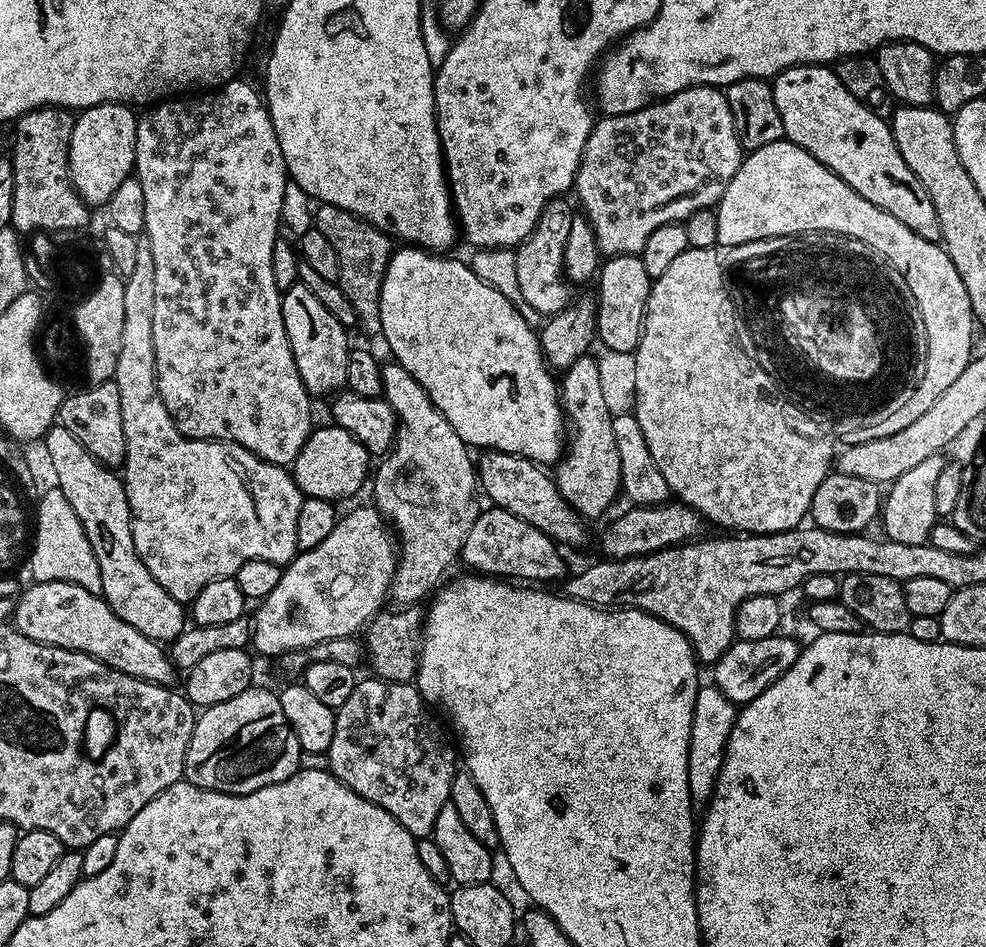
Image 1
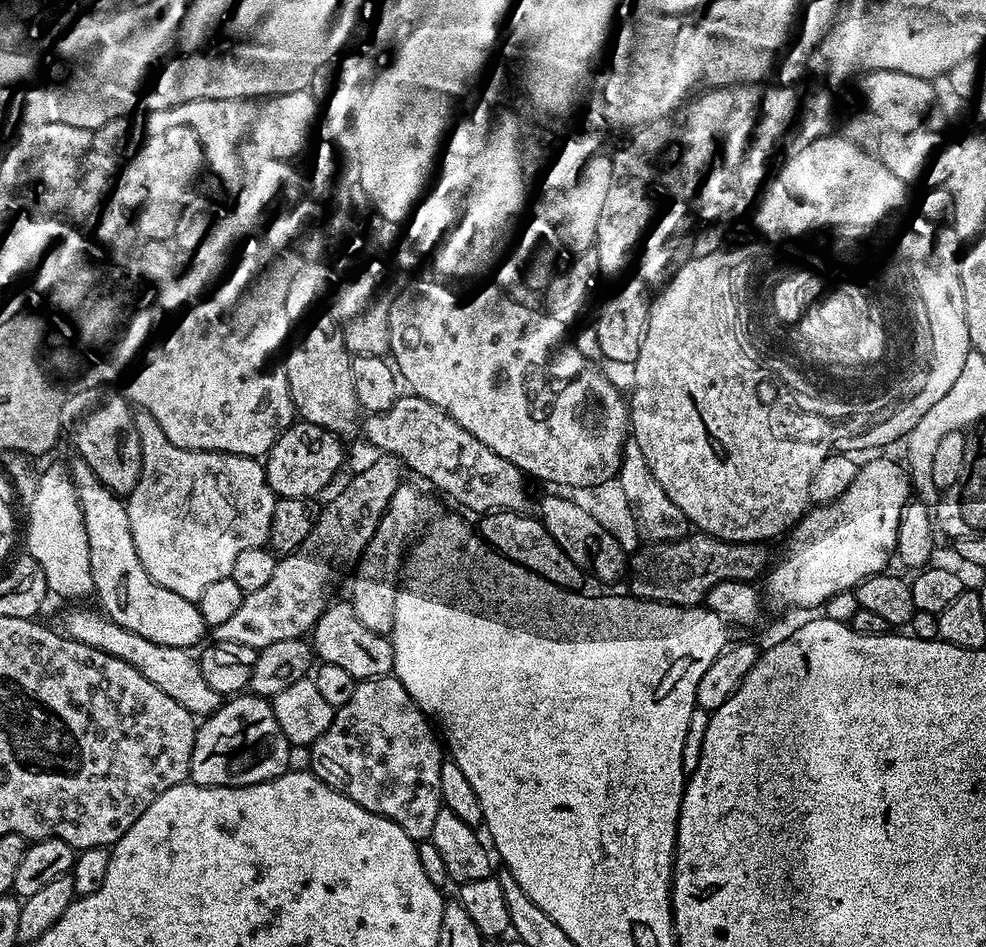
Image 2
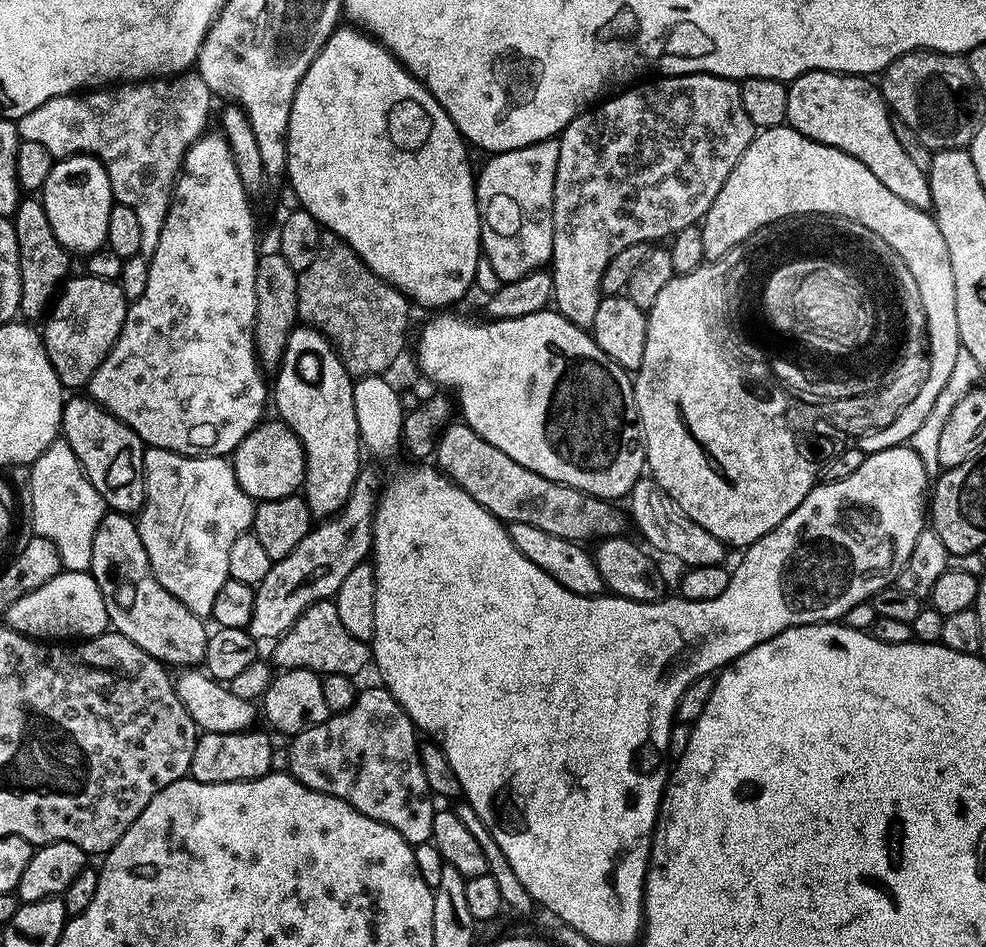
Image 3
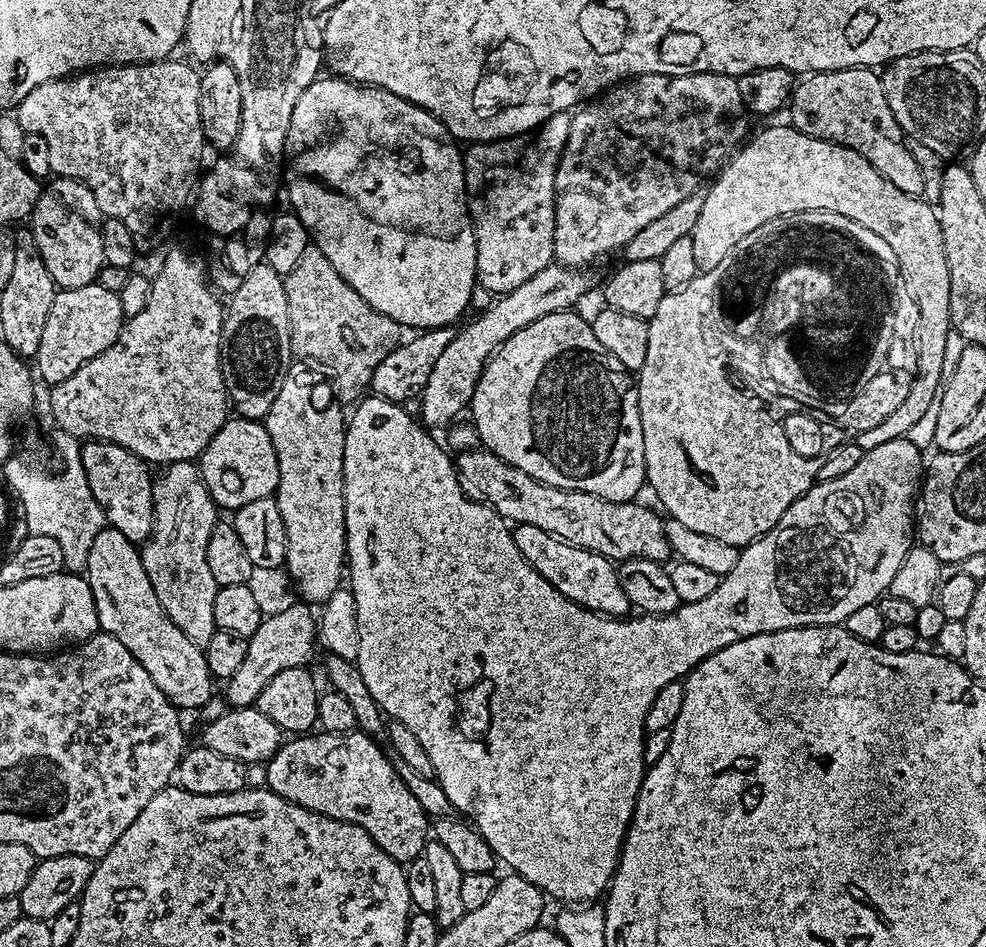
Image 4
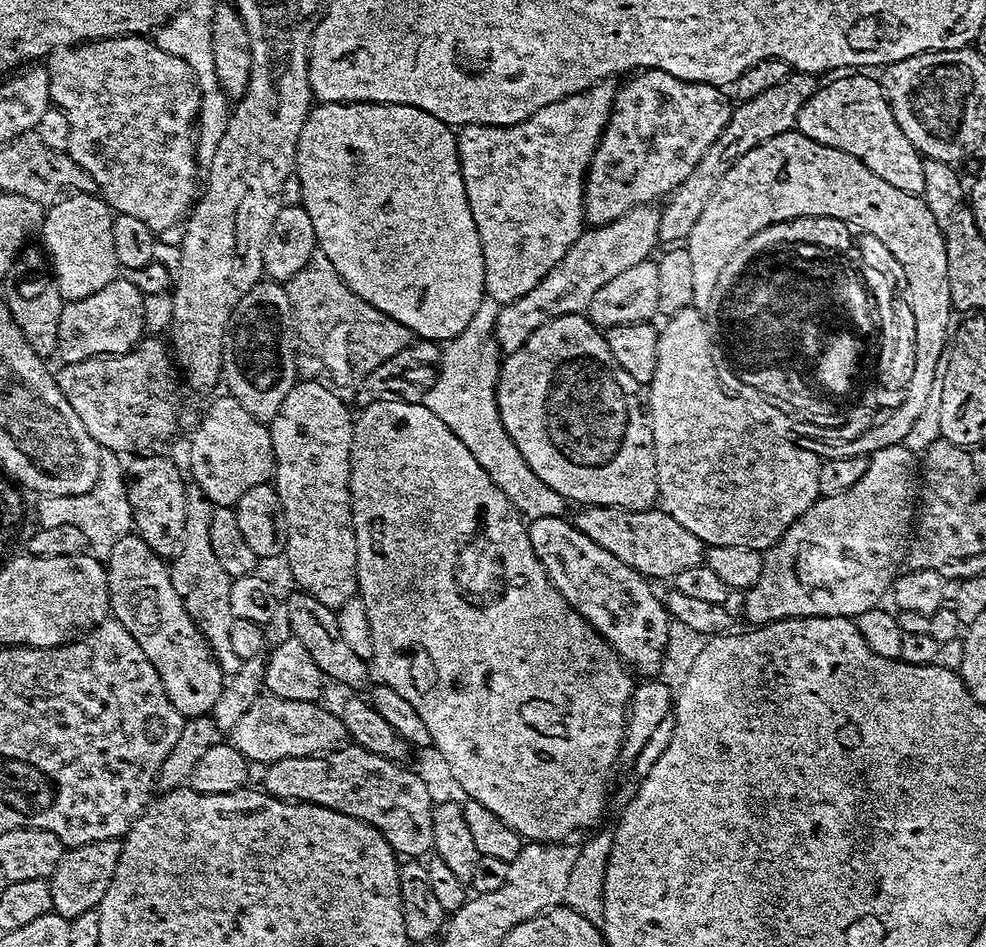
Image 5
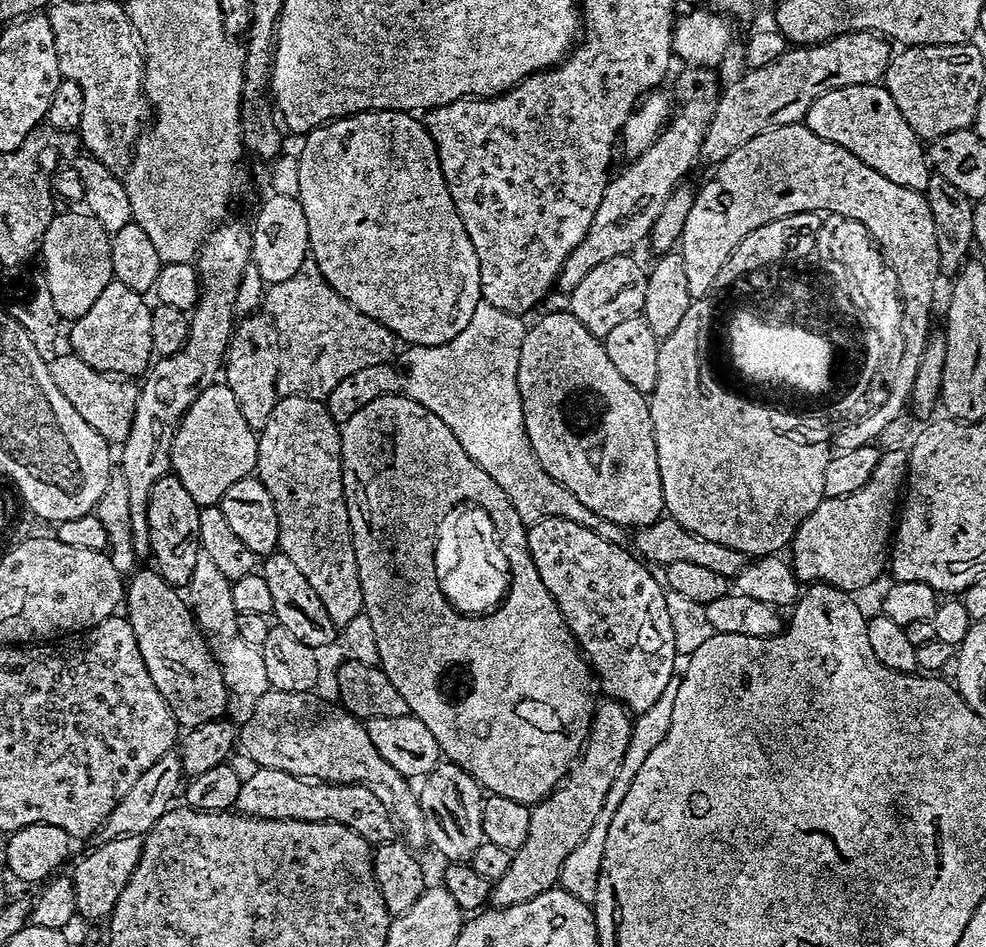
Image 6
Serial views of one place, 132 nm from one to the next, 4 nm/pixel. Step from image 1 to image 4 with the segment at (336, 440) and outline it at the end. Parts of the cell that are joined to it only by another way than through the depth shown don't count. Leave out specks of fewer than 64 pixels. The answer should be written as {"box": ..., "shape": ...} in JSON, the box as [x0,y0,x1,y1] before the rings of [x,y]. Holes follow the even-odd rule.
{"box":[198,415,279,510],"shape":[[[233,415],[214,434],[206,446],[206,450],[200,453],[198,465],[205,479],[205,484],[212,492],[214,499],[221,509],[232,508],[238,510],[250,502],[256,502],[258,498],[273,495],[279,486],[279,454],[276,452],[275,444],[272,441],[271,434],[267,426],[259,419],[247,420],[244,416]]]}

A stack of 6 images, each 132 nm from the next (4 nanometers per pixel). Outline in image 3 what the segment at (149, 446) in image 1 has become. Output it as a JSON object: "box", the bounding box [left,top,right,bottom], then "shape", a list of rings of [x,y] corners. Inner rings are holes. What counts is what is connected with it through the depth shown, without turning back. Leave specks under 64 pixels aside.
{"box":[136,447,256,617],"shape":[[[145,447],[144,505],[140,508],[136,529],[148,555],[154,578],[166,591],[178,598],[190,614],[211,617],[214,598],[228,581],[230,546],[234,538],[252,527],[256,504],[242,490],[231,463],[222,456],[183,456],[170,450]]]}

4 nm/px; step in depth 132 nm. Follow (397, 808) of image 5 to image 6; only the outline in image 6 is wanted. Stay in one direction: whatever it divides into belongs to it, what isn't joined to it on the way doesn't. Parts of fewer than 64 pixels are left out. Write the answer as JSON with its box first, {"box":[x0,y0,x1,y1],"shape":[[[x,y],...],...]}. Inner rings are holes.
{"box":[235,767,398,846],"shape":[[[261,767],[251,779],[240,782],[235,811],[258,820],[334,822],[354,830],[373,846],[389,843],[398,832],[388,807],[365,784],[326,784],[286,774],[286,770]]]}

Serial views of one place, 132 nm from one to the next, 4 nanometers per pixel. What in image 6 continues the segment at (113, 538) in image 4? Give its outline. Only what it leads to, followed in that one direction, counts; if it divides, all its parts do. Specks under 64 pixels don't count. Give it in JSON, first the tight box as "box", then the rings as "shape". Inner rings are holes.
{"box":[126,570,230,728],"shape":[[[155,570],[140,572],[126,584],[126,618],[138,638],[138,650],[158,686],[158,694],[176,715],[177,725],[197,728],[225,715],[230,697],[219,666],[208,649],[204,636],[185,597]]]}

